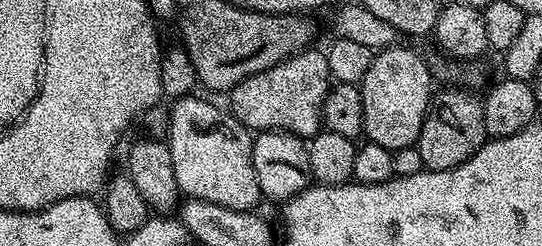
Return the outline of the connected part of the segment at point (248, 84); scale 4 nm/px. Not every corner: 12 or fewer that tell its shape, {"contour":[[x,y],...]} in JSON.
{"contour":[[309,48],[242,80],[230,112],[250,132],[322,130],[328,55]]}

